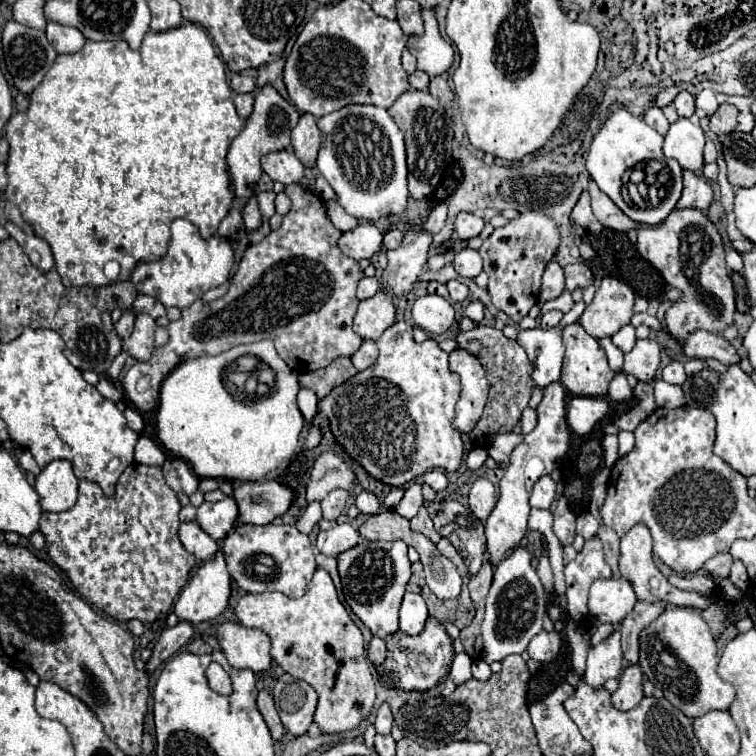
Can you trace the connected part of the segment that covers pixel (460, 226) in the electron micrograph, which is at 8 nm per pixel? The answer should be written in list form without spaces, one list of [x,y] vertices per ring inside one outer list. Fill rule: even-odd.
[[[459,213],[457,221],[455,221],[455,235],[459,239],[473,239],[477,237],[485,227],[485,221],[479,215],[471,215],[471,213]]]

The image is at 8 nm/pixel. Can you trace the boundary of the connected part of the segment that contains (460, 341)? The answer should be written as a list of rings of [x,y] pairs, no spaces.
[[[477,325],[475,329],[471,329],[467,333],[459,333],[457,335],[457,347],[463,347],[465,351],[471,351],[471,355],[475,355],[483,363],[483,369],[487,373],[489,401],[485,405],[483,417],[479,419],[475,429],[469,433],[473,445],[487,447],[493,441],[495,435],[511,433],[513,427],[517,425],[517,421],[521,419],[521,413],[527,407],[529,397],[531,397],[531,389],[533,389],[533,381],[531,381],[533,367],[531,367],[525,351],[523,351],[523,347],[517,341],[507,339],[495,327]]]

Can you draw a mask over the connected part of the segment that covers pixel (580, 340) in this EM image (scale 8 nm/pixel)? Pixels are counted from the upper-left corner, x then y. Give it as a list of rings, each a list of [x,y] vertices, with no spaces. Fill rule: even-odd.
[[[573,323],[565,327],[563,331],[563,343],[565,343],[565,359],[563,359],[563,373],[561,383],[567,391],[579,397],[601,397],[607,395],[609,383],[613,379],[613,371],[607,365],[607,355],[597,339],[585,333],[585,329],[579,323]]]

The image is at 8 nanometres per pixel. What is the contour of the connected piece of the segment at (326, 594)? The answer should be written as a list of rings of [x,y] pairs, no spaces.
[[[317,569],[305,595],[289,599],[283,593],[247,593],[239,599],[235,615],[243,627],[261,629],[271,637],[271,657],[285,673],[307,681],[319,695],[315,723],[323,733],[355,729],[373,709],[375,687],[359,627],[341,605],[335,585],[325,569]]]

